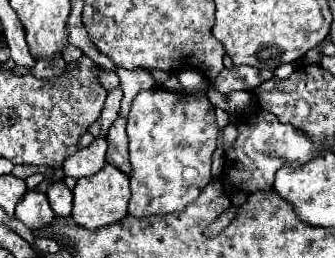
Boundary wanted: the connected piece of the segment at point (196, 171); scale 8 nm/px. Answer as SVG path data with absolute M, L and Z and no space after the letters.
M166 89L140 91L130 107L128 125L132 163L132 217L150 217L184 209L212 179L210 165L218 145L218 125L208 97L192 97Z

